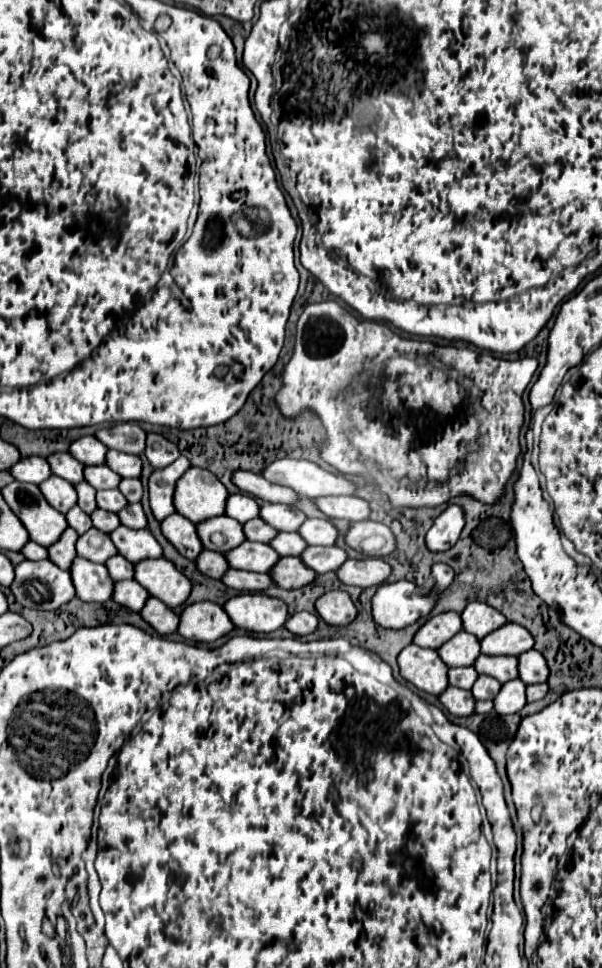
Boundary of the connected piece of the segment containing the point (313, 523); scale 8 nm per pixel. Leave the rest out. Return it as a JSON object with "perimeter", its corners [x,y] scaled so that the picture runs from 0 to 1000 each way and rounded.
{"perimeter":[[[510,536],[497,544],[497,553],[513,563],[556,563],[563,557],[563,549],[547,536]]]}

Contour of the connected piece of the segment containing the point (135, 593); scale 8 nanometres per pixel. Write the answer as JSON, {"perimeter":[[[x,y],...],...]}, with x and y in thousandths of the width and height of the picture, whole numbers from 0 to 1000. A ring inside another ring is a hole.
{"perimeter":[[[224,598],[218,600],[194,600],[188,611],[188,621],[194,621],[204,627],[214,627],[218,631],[231,631],[241,627],[241,621],[248,619],[248,613],[241,606],[234,606]]]}

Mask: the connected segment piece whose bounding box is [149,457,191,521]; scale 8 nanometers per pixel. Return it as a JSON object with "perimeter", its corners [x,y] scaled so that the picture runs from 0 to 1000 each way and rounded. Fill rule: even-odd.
{"perimeter":[[[297,472],[274,485],[254,487],[254,491],[248,493],[248,518],[251,518],[251,528],[261,538],[271,538],[274,534],[291,530],[291,522],[287,522],[291,499],[314,482],[317,478],[307,472]]]}

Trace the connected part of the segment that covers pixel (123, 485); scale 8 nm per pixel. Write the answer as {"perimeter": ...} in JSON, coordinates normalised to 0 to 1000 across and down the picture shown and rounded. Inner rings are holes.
{"perimeter":[[[204,495],[198,499],[198,507],[211,513],[214,520],[231,520],[238,513],[238,501],[231,495]]]}

